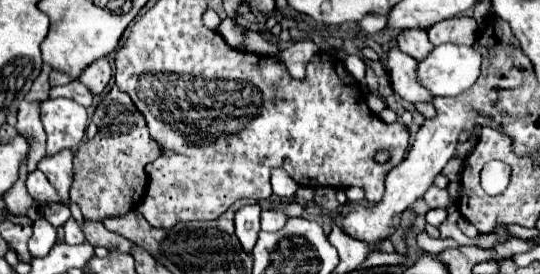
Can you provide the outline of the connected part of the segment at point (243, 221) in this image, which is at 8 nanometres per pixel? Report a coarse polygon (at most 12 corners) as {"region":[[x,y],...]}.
{"region":[[259,205],[235,213],[235,233],[247,253],[259,235]]}

